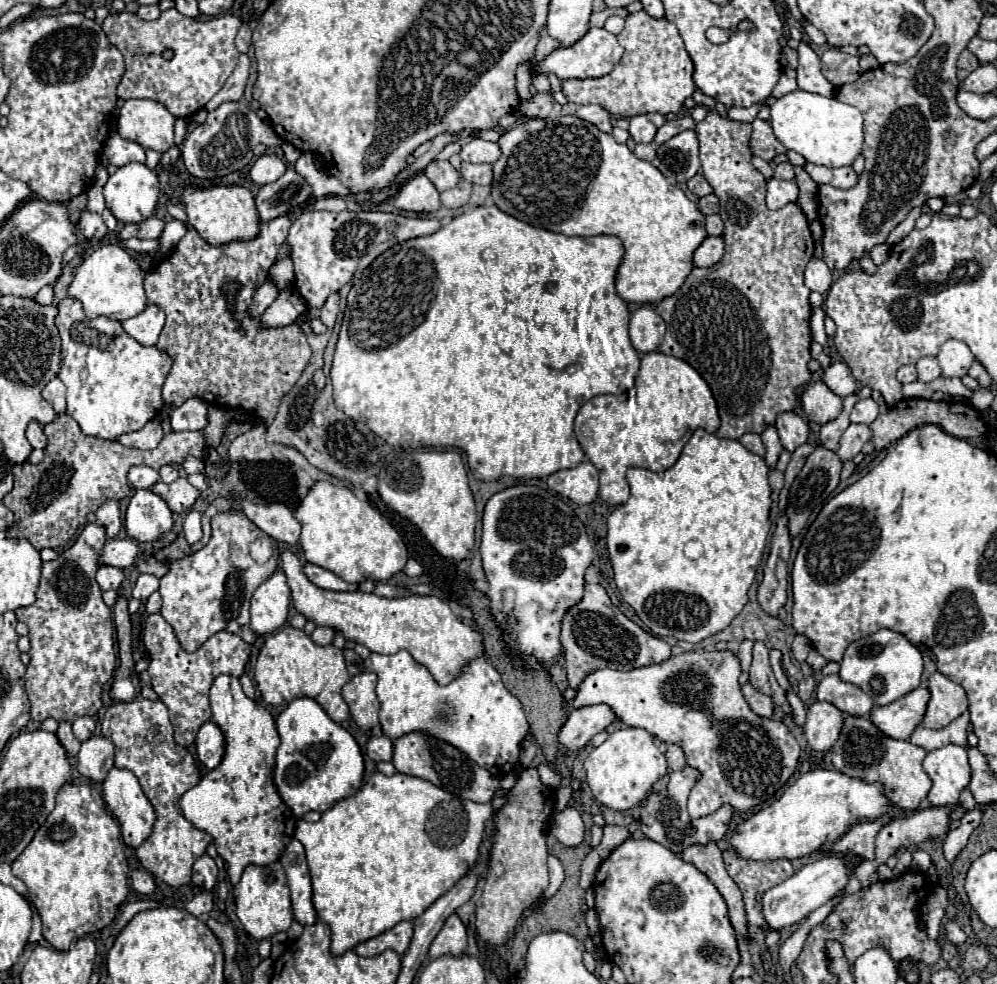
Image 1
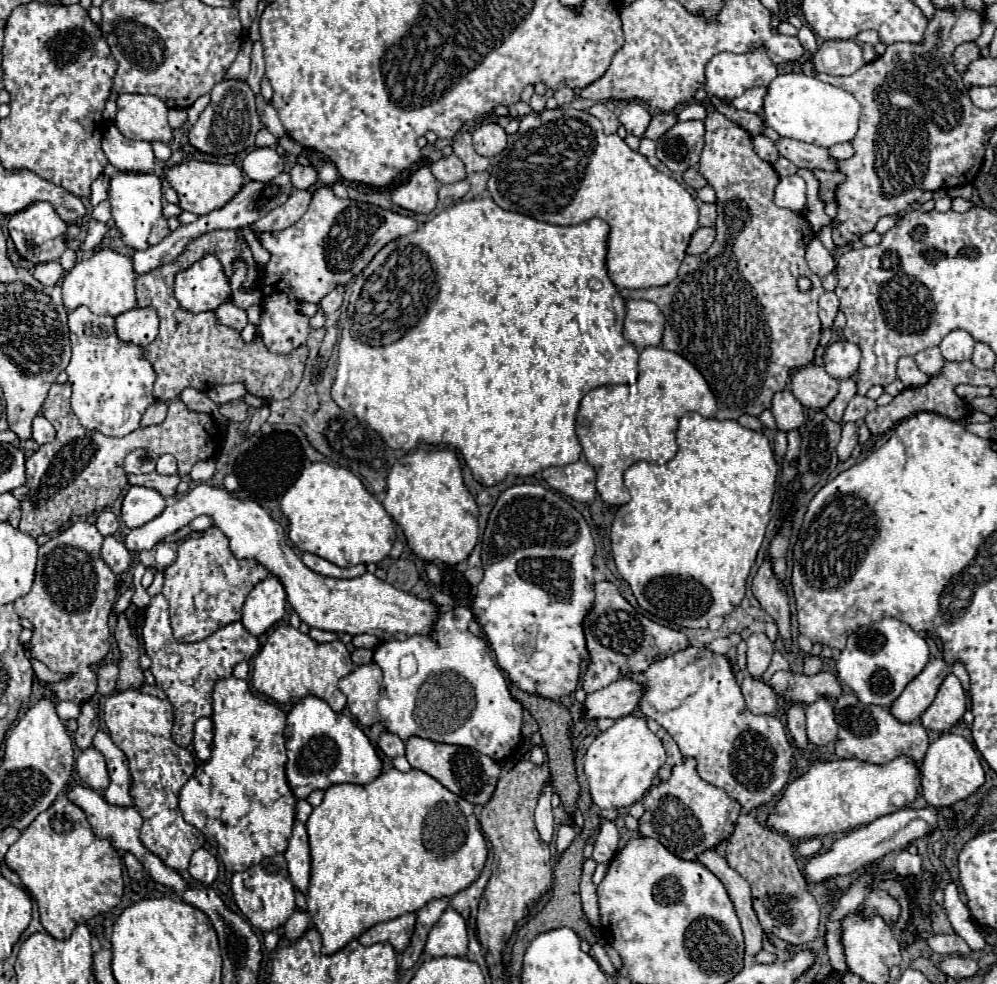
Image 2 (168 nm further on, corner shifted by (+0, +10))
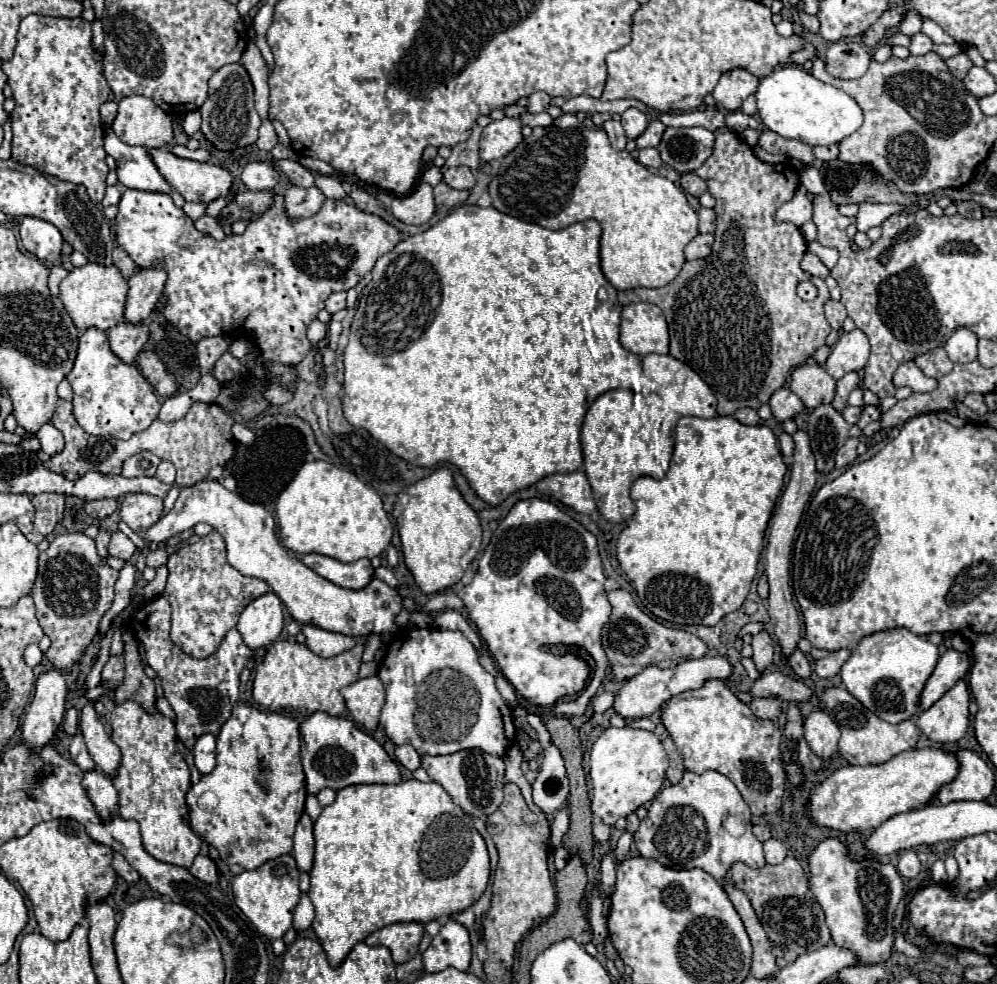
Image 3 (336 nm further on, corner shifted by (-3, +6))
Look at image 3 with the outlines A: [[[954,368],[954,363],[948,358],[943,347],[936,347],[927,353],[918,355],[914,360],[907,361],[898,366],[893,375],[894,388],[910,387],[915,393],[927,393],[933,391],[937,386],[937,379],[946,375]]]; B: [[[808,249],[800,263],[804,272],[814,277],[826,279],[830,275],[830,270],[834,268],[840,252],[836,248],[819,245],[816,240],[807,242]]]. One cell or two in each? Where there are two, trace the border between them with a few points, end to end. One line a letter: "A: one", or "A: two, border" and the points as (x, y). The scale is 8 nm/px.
A: two, border (913, 360), (927, 376), (936, 380)
B: two, border (807, 251), (813, 252), (829, 270)

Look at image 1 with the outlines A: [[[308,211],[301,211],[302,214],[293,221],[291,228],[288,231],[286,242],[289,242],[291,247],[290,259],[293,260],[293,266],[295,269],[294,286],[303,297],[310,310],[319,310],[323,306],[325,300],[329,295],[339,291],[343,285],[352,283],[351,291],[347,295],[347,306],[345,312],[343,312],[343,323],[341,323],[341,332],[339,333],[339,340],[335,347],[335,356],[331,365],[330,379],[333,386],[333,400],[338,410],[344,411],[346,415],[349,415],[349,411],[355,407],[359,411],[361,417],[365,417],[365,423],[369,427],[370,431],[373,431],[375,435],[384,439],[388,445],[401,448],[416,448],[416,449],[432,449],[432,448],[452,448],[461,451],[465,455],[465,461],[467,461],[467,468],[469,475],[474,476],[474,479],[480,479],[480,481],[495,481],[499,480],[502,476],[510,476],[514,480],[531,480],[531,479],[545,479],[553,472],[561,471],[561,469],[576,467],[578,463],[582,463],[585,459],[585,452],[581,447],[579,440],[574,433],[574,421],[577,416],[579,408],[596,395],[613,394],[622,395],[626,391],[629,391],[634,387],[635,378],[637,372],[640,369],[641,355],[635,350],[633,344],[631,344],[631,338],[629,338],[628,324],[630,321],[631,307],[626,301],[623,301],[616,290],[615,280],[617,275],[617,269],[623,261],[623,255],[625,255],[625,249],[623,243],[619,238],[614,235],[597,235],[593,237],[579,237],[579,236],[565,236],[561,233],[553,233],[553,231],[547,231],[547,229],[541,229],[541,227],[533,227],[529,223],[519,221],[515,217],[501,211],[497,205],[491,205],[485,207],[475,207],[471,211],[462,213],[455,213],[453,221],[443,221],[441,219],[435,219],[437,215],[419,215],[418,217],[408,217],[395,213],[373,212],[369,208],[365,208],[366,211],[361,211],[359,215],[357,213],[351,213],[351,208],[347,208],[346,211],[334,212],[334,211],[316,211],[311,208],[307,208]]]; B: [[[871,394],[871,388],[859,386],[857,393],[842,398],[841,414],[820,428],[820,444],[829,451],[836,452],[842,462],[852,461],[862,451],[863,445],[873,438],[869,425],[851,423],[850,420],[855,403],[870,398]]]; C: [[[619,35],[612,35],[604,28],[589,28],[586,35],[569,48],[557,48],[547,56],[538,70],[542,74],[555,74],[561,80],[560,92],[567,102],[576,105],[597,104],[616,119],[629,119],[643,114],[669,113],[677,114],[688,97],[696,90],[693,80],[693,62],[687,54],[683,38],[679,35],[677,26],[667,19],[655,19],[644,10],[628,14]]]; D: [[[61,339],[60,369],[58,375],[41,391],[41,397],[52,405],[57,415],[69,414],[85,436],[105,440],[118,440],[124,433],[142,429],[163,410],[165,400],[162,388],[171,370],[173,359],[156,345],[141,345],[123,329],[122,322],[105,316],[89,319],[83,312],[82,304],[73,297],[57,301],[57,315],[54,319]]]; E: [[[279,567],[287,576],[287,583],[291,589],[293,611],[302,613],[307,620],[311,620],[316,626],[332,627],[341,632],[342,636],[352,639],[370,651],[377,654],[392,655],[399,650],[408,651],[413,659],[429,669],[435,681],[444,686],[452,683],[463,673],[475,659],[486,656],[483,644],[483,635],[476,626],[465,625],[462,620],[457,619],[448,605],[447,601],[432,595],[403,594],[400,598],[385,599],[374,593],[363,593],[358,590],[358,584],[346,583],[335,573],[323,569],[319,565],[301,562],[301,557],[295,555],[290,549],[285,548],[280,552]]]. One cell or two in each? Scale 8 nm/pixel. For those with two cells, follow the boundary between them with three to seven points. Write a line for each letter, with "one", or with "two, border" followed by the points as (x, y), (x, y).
A: two, border (443, 221), (435, 232), (415, 236), (393, 244), (381, 252), (351, 282)
B: two, border (851, 423), (842, 433), (837, 451)
C: two, border (616, 35), (623, 52), (609, 72), (603, 76), (564, 78), (561, 80)
D: two, border (56, 375), (65, 387), (66, 413)
E: two, border (304, 565), (304, 574), (321, 588), (337, 591), (357, 590)

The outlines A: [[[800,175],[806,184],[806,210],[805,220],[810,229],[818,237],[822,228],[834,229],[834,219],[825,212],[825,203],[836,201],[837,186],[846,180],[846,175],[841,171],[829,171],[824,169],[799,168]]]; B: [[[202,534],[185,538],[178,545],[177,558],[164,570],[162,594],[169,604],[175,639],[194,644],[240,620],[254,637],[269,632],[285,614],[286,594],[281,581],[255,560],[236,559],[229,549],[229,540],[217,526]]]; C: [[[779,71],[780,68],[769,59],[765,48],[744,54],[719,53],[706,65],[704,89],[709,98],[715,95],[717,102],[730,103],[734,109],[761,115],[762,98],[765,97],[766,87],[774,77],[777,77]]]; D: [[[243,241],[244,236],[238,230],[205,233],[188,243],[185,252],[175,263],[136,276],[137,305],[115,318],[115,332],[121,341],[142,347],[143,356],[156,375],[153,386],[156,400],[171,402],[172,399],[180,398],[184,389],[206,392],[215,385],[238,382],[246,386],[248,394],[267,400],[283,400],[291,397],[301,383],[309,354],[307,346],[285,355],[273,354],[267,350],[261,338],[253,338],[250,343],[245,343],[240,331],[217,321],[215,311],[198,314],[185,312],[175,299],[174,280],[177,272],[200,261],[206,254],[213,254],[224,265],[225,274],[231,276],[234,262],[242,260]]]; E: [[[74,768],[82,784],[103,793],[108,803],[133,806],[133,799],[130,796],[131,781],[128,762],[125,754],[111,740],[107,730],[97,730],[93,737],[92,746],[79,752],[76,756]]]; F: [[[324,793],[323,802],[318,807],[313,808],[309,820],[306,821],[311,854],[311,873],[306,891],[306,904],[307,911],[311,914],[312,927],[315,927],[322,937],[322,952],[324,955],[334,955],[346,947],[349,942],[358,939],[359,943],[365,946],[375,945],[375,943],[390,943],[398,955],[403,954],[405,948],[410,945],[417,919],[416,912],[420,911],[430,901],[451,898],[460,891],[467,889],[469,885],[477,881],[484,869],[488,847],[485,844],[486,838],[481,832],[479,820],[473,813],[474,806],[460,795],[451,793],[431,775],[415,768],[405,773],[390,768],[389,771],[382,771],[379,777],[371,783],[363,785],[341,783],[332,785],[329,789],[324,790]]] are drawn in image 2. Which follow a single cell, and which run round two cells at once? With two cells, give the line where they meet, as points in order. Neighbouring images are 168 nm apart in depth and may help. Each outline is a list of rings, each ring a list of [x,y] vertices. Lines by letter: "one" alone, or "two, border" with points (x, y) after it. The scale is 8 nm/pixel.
A: two, border (813, 170), (812, 173), (819, 182), (819, 195), (824, 203)
B: two, border (269, 573), (244, 598), (240, 614), (241, 619)
C: two, border (765, 87), (754, 86), (747, 88), (729, 102)
D: two, border (136, 307), (150, 307), (156, 313), (158, 320), (157, 334), (152, 341), (142, 347)
E: two, border (92, 746), (104, 758), (109, 778), (108, 787), (102, 792)
F: two, border (415, 912), (405, 912), (388, 920), (378, 922), (366, 929), (357, 938)

